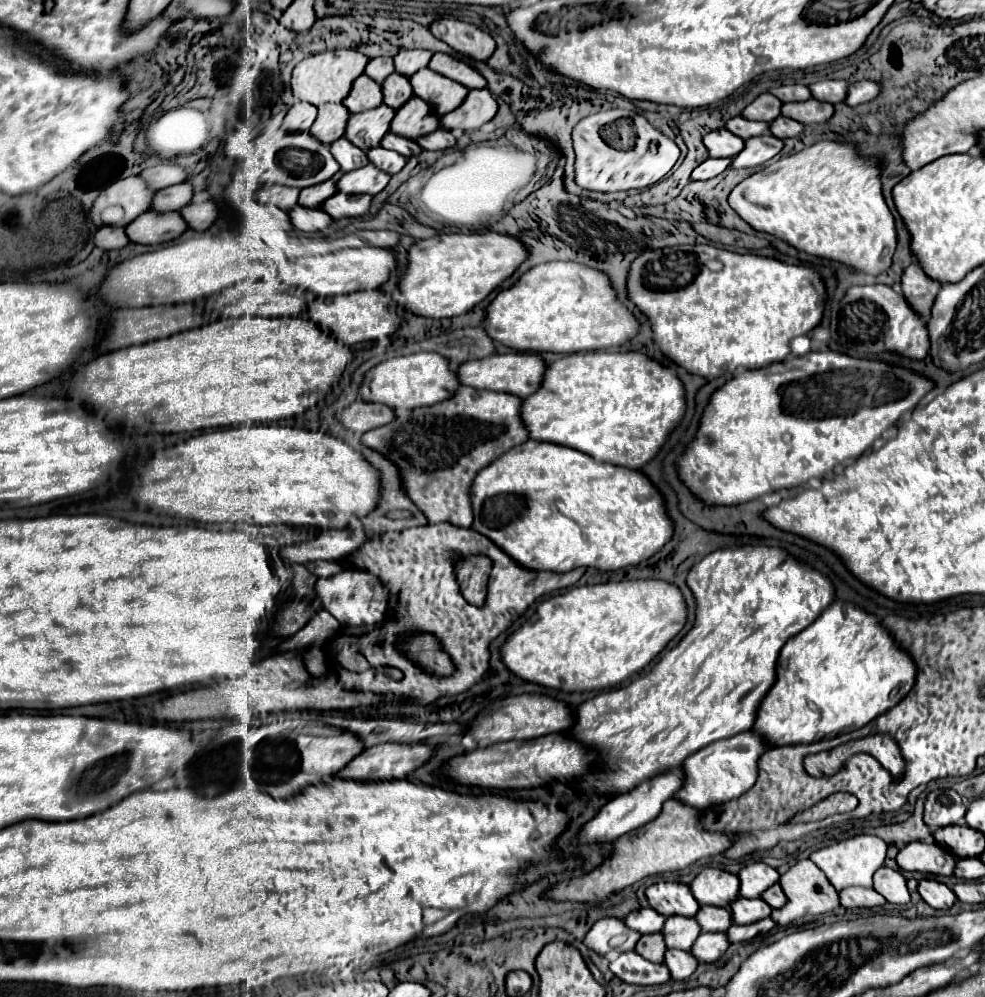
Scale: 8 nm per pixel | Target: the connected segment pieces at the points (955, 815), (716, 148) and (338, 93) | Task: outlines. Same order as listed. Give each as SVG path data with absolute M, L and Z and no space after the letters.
M933 790L925 800L925 824L929 828L943 828L951 824L965 824L965 804L955 790Z
M719 128L719 130L705 134L703 142L705 142L711 158L725 158L725 156L733 158L733 156L737 156L739 150L743 150L743 140L739 136L735 136L733 132L729 132L727 128Z
M333 50L321 52L315 56L305 58L293 70L291 88L299 100L311 102L313 106L321 106L325 102L341 102L353 88L353 82L365 72L369 58L357 50Z

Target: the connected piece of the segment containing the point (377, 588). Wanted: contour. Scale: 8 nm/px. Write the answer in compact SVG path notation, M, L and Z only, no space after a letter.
M343 570L331 578L319 578L317 596L323 608L333 614L341 626L373 626L383 622L389 610L387 584L365 570Z

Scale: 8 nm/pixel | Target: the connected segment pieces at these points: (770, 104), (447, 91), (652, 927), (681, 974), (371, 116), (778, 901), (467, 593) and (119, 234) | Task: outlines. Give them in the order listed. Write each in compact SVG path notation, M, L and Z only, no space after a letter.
M765 92L761 96L757 96L745 110L743 110L743 116L749 118L749 120L765 120L765 122L773 122L777 116L781 116L781 106L783 102Z
M421 68L409 80L413 94L425 98L425 102L429 102L433 106L433 112L437 112L439 116L461 106L461 102L465 102L469 94L469 88L465 88L463 84L453 82L451 78L445 78L429 68Z
M639 908L639 910L633 910L625 918L625 924L631 930L637 930L641 934L653 934L653 932L661 932L663 930L665 920L667 918L663 914L657 914L653 908Z
M667 950L665 952L665 962L663 962L673 980L687 980L695 968L697 968L697 958L691 952L681 952L681 950Z
M381 104L373 110L353 114L349 118L345 138L349 138L349 142L353 142L361 150L379 146L381 138L389 132L389 124L391 124L395 112L397 112L395 108Z
M773 884L769 890L765 890L765 894L761 896L771 908L775 908L775 910L779 910L779 908L783 908L785 904L787 904L787 898L785 898L785 894L783 894L783 890L781 890L781 886L779 884Z
M485 554L459 558L455 562L455 574L461 586L461 594L467 598L471 606L481 608L485 604L491 570L493 570L493 560L487 558Z
M101 226L95 234L95 244L103 250L115 250L125 248L131 240L125 234L125 228L121 226Z

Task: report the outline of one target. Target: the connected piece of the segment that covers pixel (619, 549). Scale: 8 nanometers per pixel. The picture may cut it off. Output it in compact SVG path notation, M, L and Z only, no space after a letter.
M527 440L505 452L473 482L473 528L497 542L511 558L531 570L567 572L579 566L619 570L657 554L675 532L665 496L641 470L599 462L585 452L553 442Z

